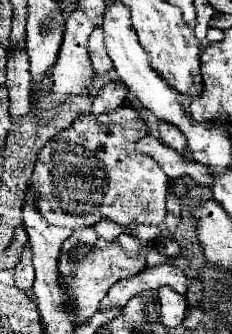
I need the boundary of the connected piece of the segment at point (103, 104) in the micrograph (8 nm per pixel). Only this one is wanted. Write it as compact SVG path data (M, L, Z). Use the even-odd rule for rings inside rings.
M103 85L103 89L99 89L99 93L93 97L93 107L91 113L93 115L101 115L101 113L111 113L115 109L119 109L119 105L123 105L127 95L125 85Z

